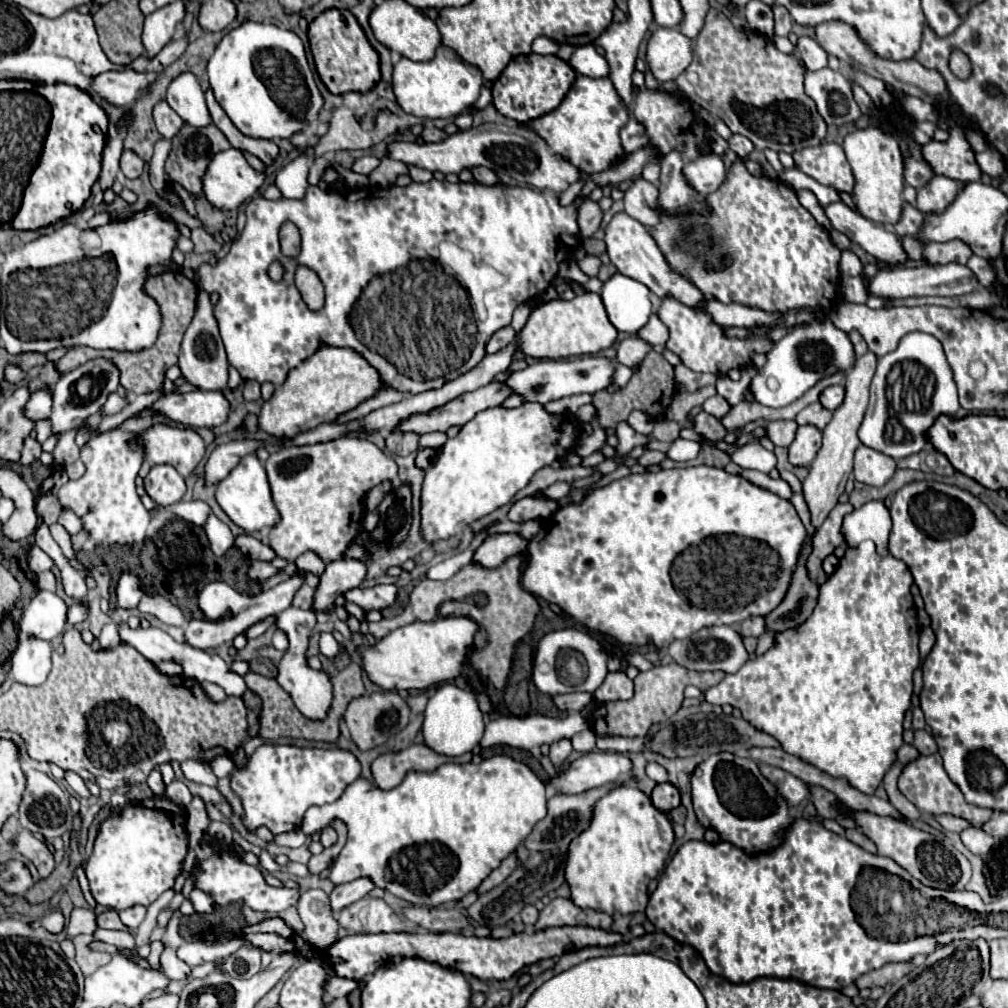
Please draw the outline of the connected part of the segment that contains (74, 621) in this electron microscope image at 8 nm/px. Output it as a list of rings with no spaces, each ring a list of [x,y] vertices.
[[[74,603],[68,607],[68,623],[70,625],[78,625],[82,621],[86,621],[88,613],[86,613],[86,607],[82,603]]]

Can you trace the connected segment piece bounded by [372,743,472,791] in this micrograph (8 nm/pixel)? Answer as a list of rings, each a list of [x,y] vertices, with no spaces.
[[[414,743],[408,749],[400,753],[384,753],[372,763],[372,775],[376,779],[376,785],[384,791],[394,789],[402,783],[404,775],[410,771],[424,771],[432,773],[440,765],[452,761],[452,763],[468,763],[472,759],[472,753],[464,753],[458,757],[440,755],[434,749],[430,749],[424,743]]]

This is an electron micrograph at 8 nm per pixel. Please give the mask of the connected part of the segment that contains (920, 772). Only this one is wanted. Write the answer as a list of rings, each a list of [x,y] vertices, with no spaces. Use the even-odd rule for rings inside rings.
[[[930,755],[930,757],[918,757],[914,759],[912,763],[908,763],[904,769],[902,769],[902,775],[898,777],[898,791],[902,795],[906,795],[906,799],[910,803],[914,803],[922,813],[928,813],[928,815],[954,815],[954,817],[962,817],[966,821],[970,821],[972,827],[982,827],[992,811],[988,809],[980,809],[980,807],[974,807],[970,803],[964,801],[960,789],[950,781],[950,777],[946,775],[944,767],[942,767],[942,759],[940,755]]]

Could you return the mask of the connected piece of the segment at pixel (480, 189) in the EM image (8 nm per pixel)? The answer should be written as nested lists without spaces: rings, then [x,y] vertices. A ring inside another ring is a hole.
[[[428,181],[428,183],[412,183],[408,187],[388,187],[388,189],[356,189],[350,193],[336,193],[336,191],[322,191],[320,187],[308,187],[306,195],[302,199],[278,199],[268,201],[262,195],[252,199],[246,205],[246,225],[240,233],[240,237],[232,243],[228,255],[220,259],[214,267],[202,265],[198,267],[198,281],[200,287],[206,291],[216,291],[220,295],[216,303],[214,317],[218,321],[220,337],[224,341],[228,363],[238,369],[242,379],[254,379],[258,383],[270,381],[276,387],[280,387],[286,381],[286,375],[290,369],[298,367],[304,359],[314,355],[320,347],[340,347],[340,349],[352,349],[360,353],[380,375],[380,387],[382,389],[396,389],[400,393],[422,393],[428,389],[438,387],[436,381],[410,381],[408,377],[402,377],[394,365],[384,357],[378,357],[378,353],[370,353],[370,349],[362,349],[358,341],[354,341],[354,331],[348,323],[347,316],[353,304],[360,296],[362,285],[370,281],[374,275],[395,271],[398,267],[406,265],[412,257],[412,249],[434,249],[442,241],[456,243],[458,247],[470,251],[474,255],[474,261],[478,265],[490,265],[496,271],[500,271],[506,277],[506,283],[498,289],[490,289],[484,293],[484,305],[486,305],[486,317],[478,321],[478,345],[474,347],[474,353],[468,361],[460,365],[460,375],[474,369],[486,355],[486,343],[488,339],[502,327],[508,327],[512,321],[512,313],[520,303],[530,301],[534,295],[542,295],[544,289],[556,279],[560,261],[566,261],[572,255],[574,245],[580,245],[578,241],[578,225],[576,225],[576,209],[580,205],[580,199],[576,199],[570,207],[560,207],[556,195],[546,195],[544,191],[530,189],[530,187],[506,187],[506,185],[494,185],[486,187],[480,183],[448,183],[448,181]],[[284,221],[292,221],[302,235],[302,251],[298,257],[286,257],[280,251],[278,245],[278,229]],[[560,235],[572,237],[572,245]],[[280,261],[284,267],[282,281],[272,281],[268,277],[270,263]],[[296,265],[306,265],[322,279],[326,287],[326,303],[320,311],[310,311],[306,303],[300,297],[300,291],[294,285],[294,269]]]

